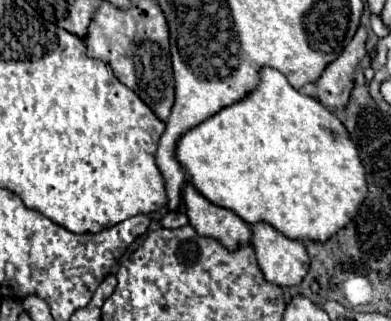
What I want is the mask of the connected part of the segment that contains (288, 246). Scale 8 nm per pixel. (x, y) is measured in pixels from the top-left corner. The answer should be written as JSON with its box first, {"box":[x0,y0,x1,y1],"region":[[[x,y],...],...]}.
{"box":[252,222,310,286],"region":[[[266,222],[252,224],[252,240],[264,278],[276,286],[296,286],[308,272],[310,260],[298,240],[290,240]]]}

